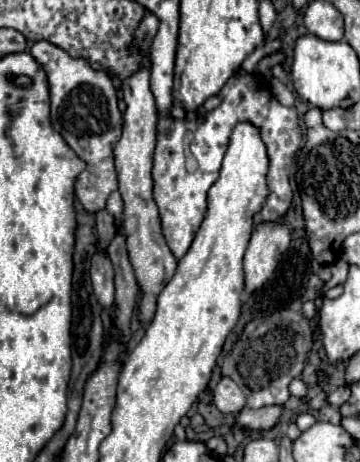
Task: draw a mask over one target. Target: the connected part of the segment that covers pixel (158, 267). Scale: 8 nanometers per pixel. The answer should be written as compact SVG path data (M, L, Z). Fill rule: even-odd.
M149 69L137 71L137 75L131 75L123 81L123 99L127 103L127 111L123 117L123 133L115 147L115 169L119 177L119 193L123 195L123 215L121 225L123 233L127 237L127 255L131 261L131 267L135 271L135 279L141 291L139 299L139 321L149 323L157 309L157 297L167 285L167 281L175 275L177 259L165 245L165 239L161 235L161 219L157 205L153 203L153 149L155 149L155 137L157 137L157 107L153 93L149 89Z

